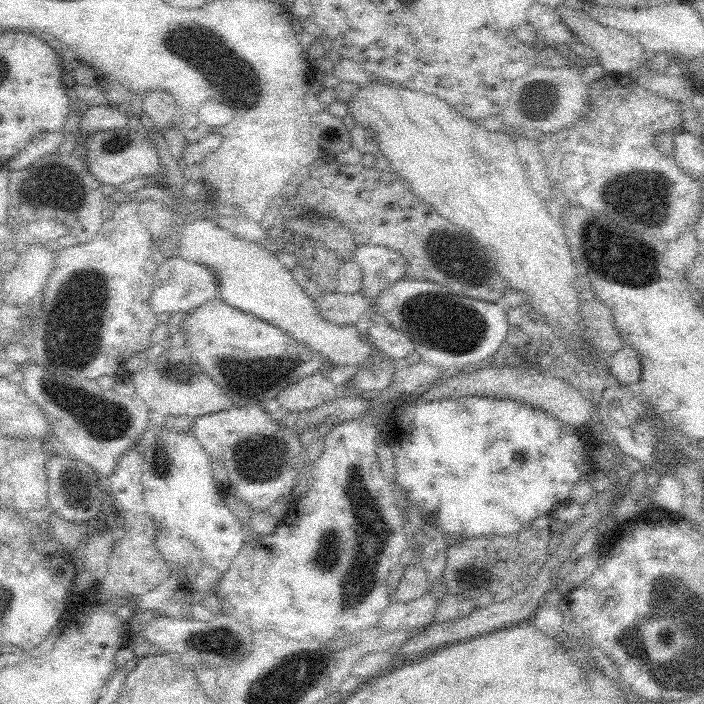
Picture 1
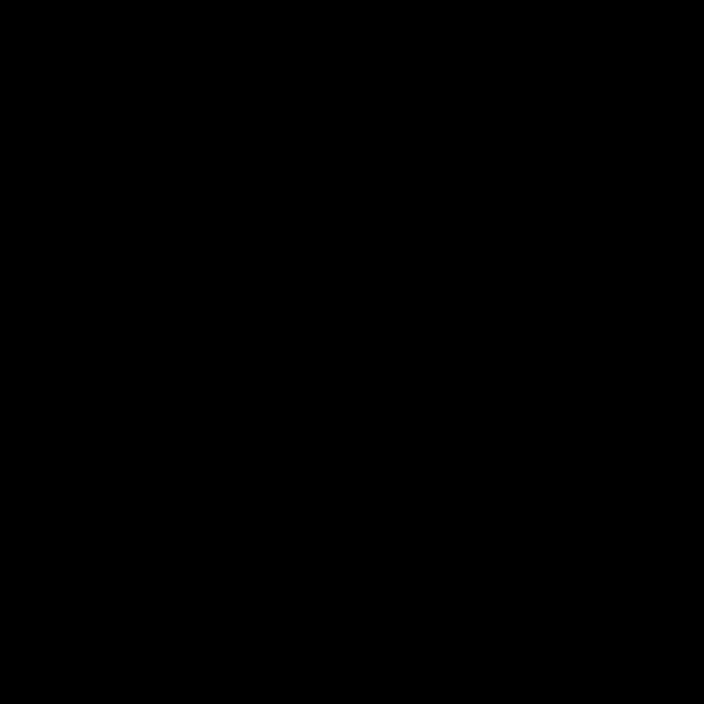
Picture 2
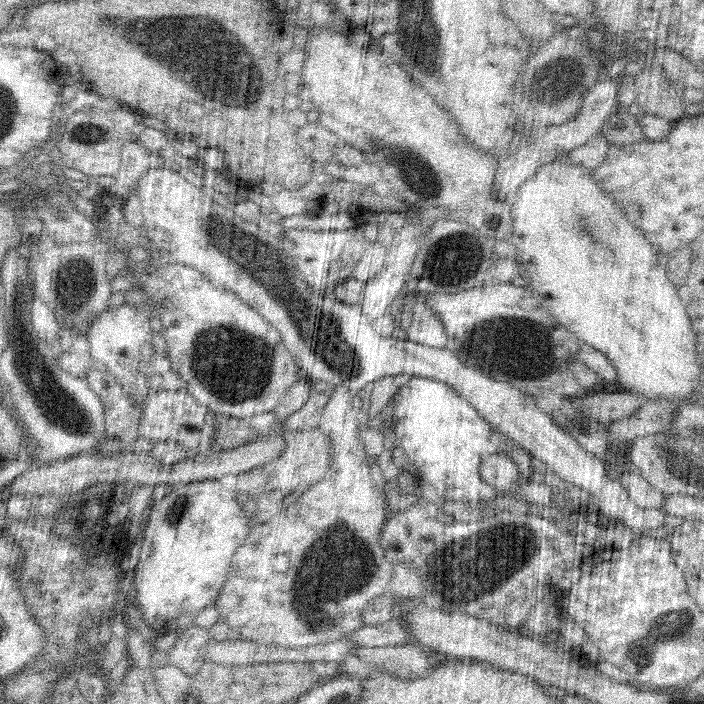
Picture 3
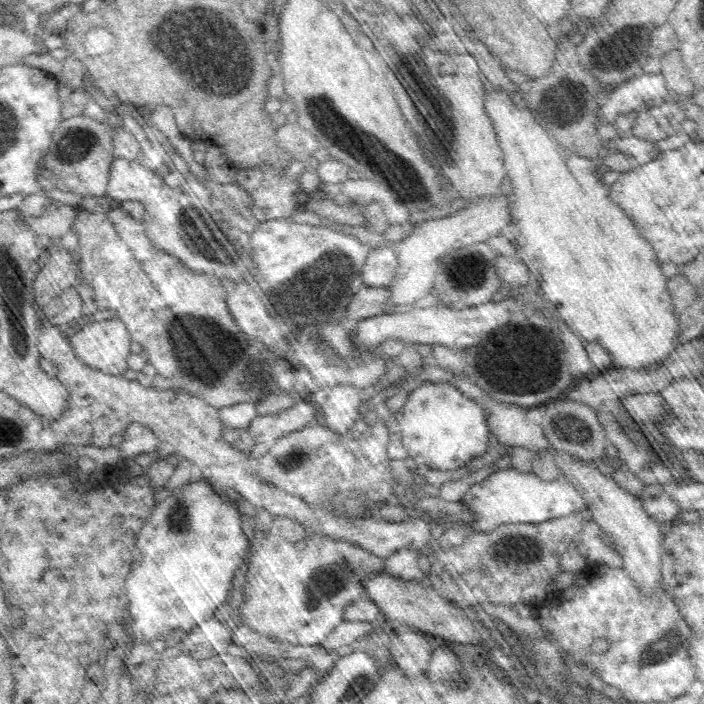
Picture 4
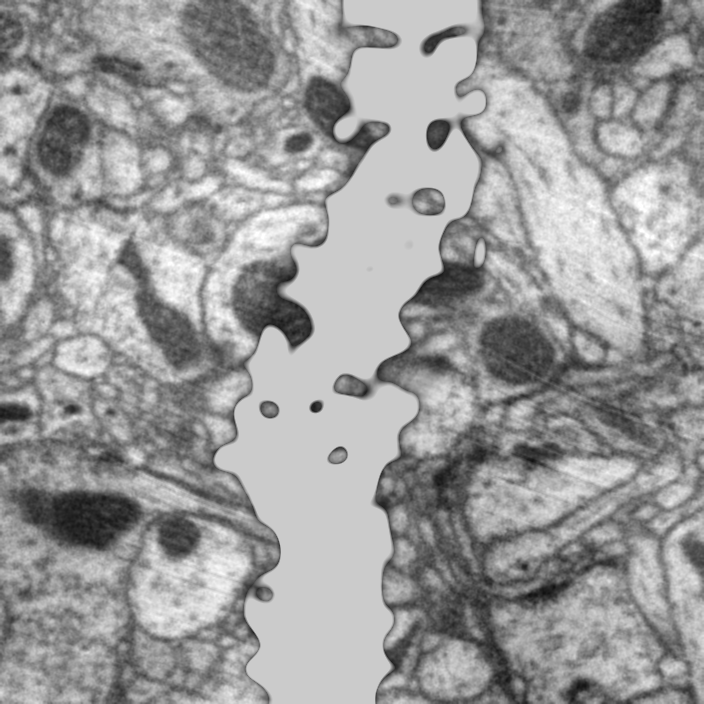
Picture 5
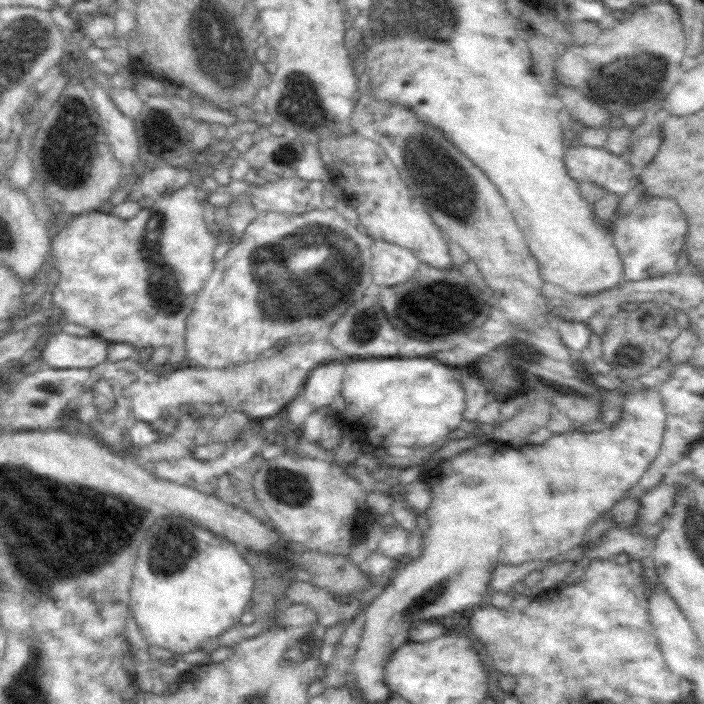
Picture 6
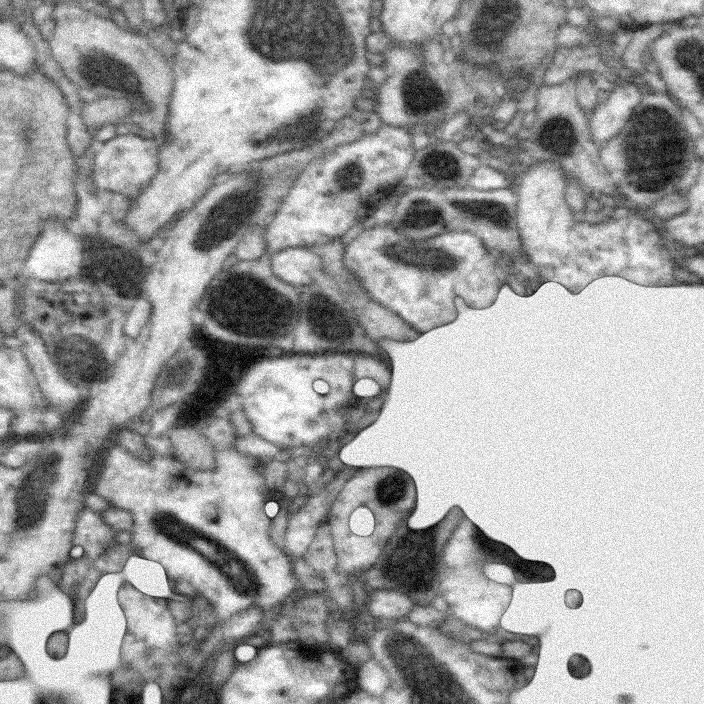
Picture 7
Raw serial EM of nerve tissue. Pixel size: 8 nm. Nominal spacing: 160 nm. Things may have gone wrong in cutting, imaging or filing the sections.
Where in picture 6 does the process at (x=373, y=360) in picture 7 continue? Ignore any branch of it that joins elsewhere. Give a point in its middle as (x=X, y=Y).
(x=323, y=386)

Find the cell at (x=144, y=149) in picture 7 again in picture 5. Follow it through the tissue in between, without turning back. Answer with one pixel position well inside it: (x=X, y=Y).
(x=627, y=139)

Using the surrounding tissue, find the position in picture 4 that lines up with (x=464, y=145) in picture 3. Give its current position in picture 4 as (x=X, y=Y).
(x=462, y=159)

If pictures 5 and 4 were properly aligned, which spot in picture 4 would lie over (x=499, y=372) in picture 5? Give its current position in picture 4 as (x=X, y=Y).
(x=500, y=383)

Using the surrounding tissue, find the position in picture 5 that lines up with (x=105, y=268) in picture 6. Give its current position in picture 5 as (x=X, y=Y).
(x=93, y=271)

